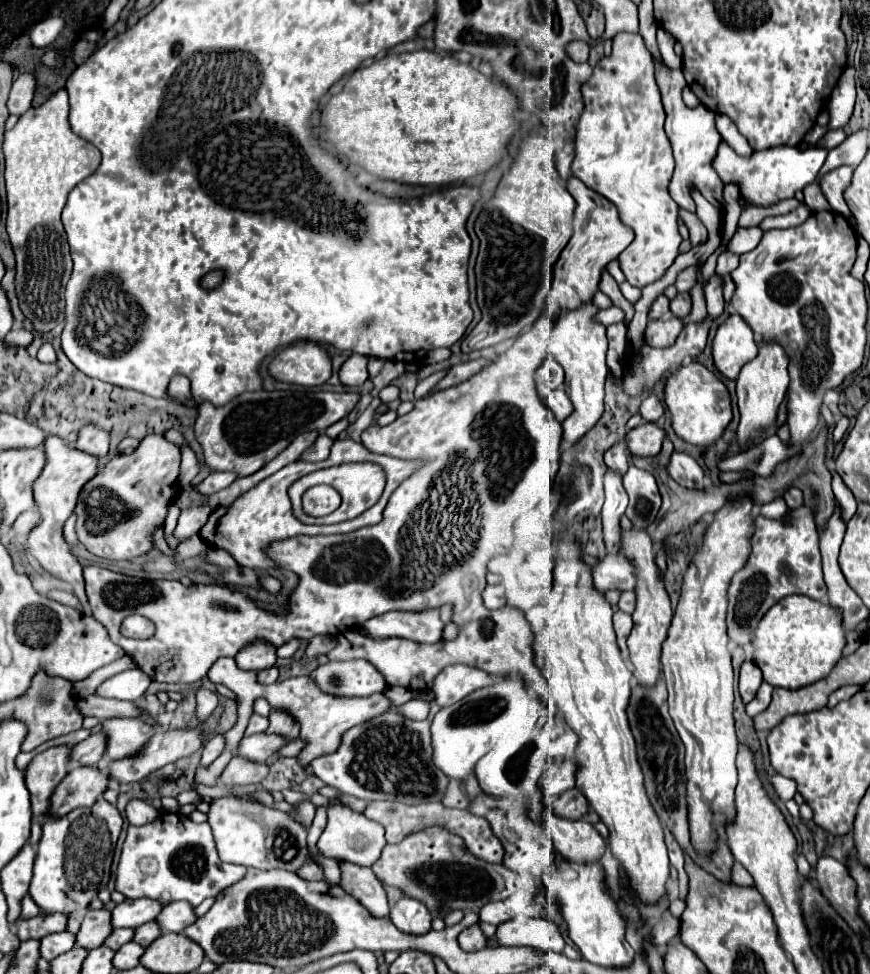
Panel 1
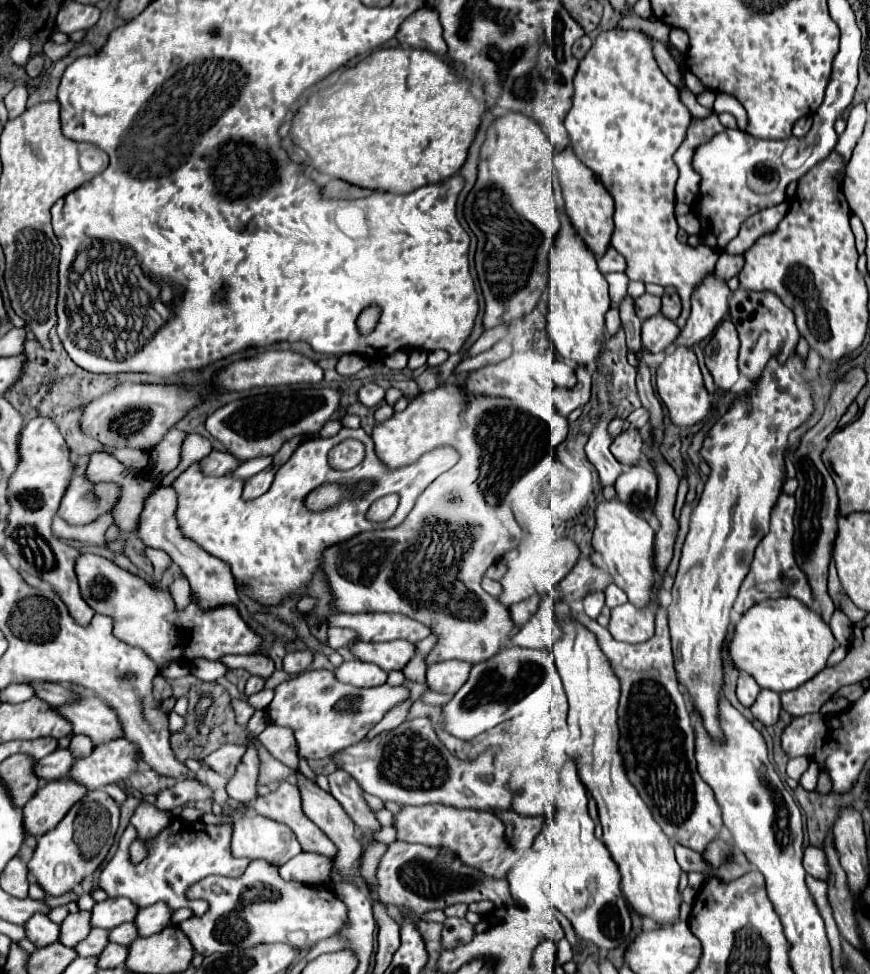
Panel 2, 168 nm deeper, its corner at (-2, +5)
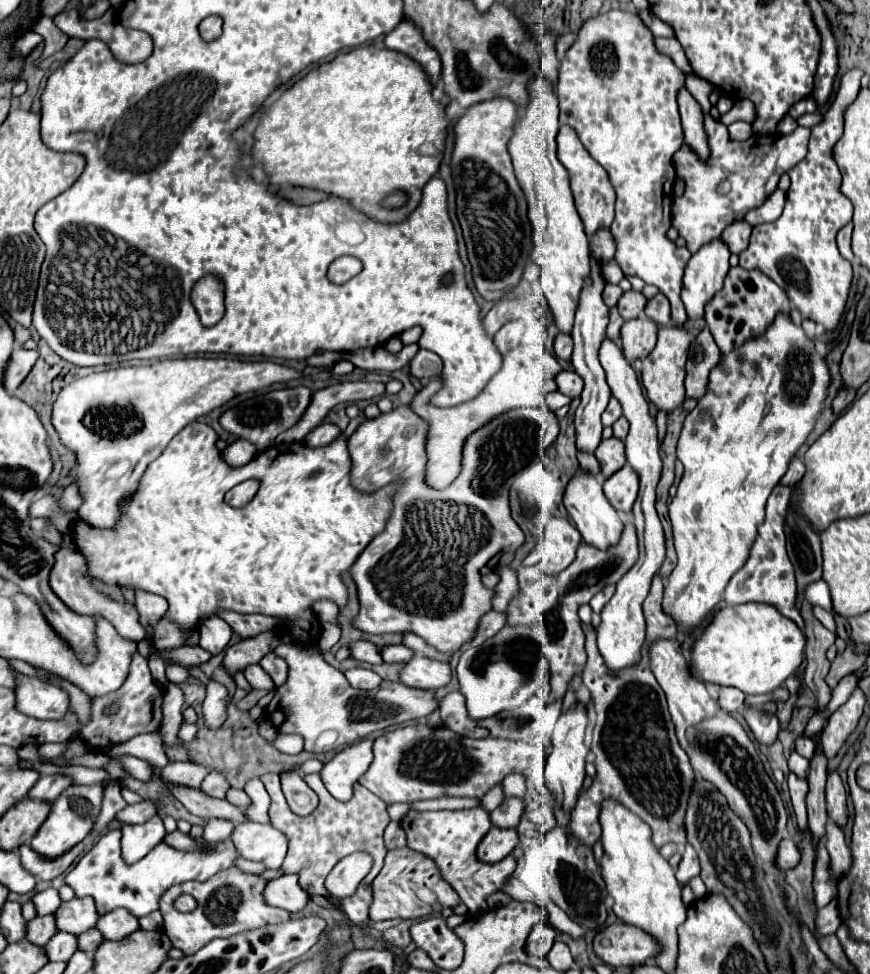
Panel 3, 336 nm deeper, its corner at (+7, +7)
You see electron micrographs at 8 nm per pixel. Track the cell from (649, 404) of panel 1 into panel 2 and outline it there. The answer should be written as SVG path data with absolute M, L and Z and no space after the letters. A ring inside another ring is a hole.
M639 407L639 409L635 409L635 411L627 417L627 421L629 421L631 425L635 425L637 429L643 429L643 427L647 427L647 423L649 423L649 411L647 411L645 407Z

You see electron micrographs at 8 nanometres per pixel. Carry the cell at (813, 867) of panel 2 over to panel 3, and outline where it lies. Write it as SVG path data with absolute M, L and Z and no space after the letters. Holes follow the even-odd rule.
M782 839L780 841L774 863L776 863L776 867L780 871L786 871L786 869L790 869L790 867L794 867L798 863L798 849L796 849L792 839Z

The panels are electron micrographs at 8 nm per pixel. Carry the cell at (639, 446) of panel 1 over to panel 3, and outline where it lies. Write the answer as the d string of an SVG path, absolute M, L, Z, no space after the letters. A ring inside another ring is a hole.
M610 437L606 441L602 441L596 451L594 451L594 457L598 459L600 463L600 473L602 477L610 477L612 473L616 473L624 463L626 463L626 457L624 457L624 443L618 441L616 437Z

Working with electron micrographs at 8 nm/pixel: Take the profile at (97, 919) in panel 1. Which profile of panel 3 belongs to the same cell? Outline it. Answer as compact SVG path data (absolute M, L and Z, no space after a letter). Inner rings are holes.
M46 915L46 917L34 917L32 921L26 923L26 941L44 947L46 941L50 941L50 937L56 933L54 929L54 915Z

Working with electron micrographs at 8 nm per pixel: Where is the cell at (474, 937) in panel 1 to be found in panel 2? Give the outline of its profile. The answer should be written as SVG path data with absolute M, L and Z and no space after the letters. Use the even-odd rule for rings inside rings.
M449 917L443 923L443 947L445 949L455 949L459 945L465 945L473 939L475 927L467 919L459 917Z

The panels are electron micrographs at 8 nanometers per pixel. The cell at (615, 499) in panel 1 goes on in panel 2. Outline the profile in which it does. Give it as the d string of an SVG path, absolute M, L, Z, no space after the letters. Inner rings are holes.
M607 411L601 417L601 423L593 429L593 433L589 437L589 443L585 445L585 453L587 453L589 461L595 465L603 487L607 487L607 485L615 487L617 477L623 473L623 465L619 465L619 461L609 451L609 445L611 445L613 439L607 433L607 423L611 421L613 415L615 415L615 411Z

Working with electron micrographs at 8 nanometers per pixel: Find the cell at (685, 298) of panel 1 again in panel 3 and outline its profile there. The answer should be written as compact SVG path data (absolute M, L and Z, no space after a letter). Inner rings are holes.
M658 293L654 295L648 303L646 303L646 309L644 309L646 317L652 319L656 325L668 325L670 323L670 303L668 299Z

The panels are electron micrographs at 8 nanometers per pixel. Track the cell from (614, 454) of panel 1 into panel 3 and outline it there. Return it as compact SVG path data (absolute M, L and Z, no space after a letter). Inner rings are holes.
M610 397L608 401L608 407L606 407L606 413L602 413L602 425L604 427L610 427L618 421L618 417L622 415L622 405L616 397Z

